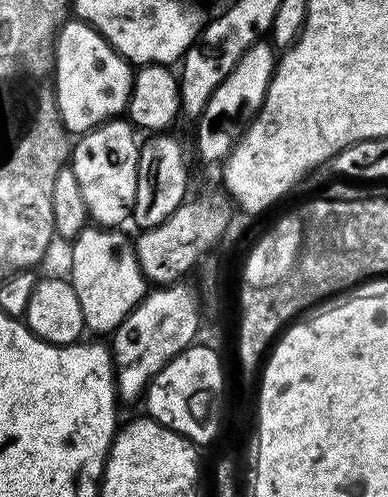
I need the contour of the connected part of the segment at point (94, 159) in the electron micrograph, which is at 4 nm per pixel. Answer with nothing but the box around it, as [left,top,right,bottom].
[71,118,141,230]

